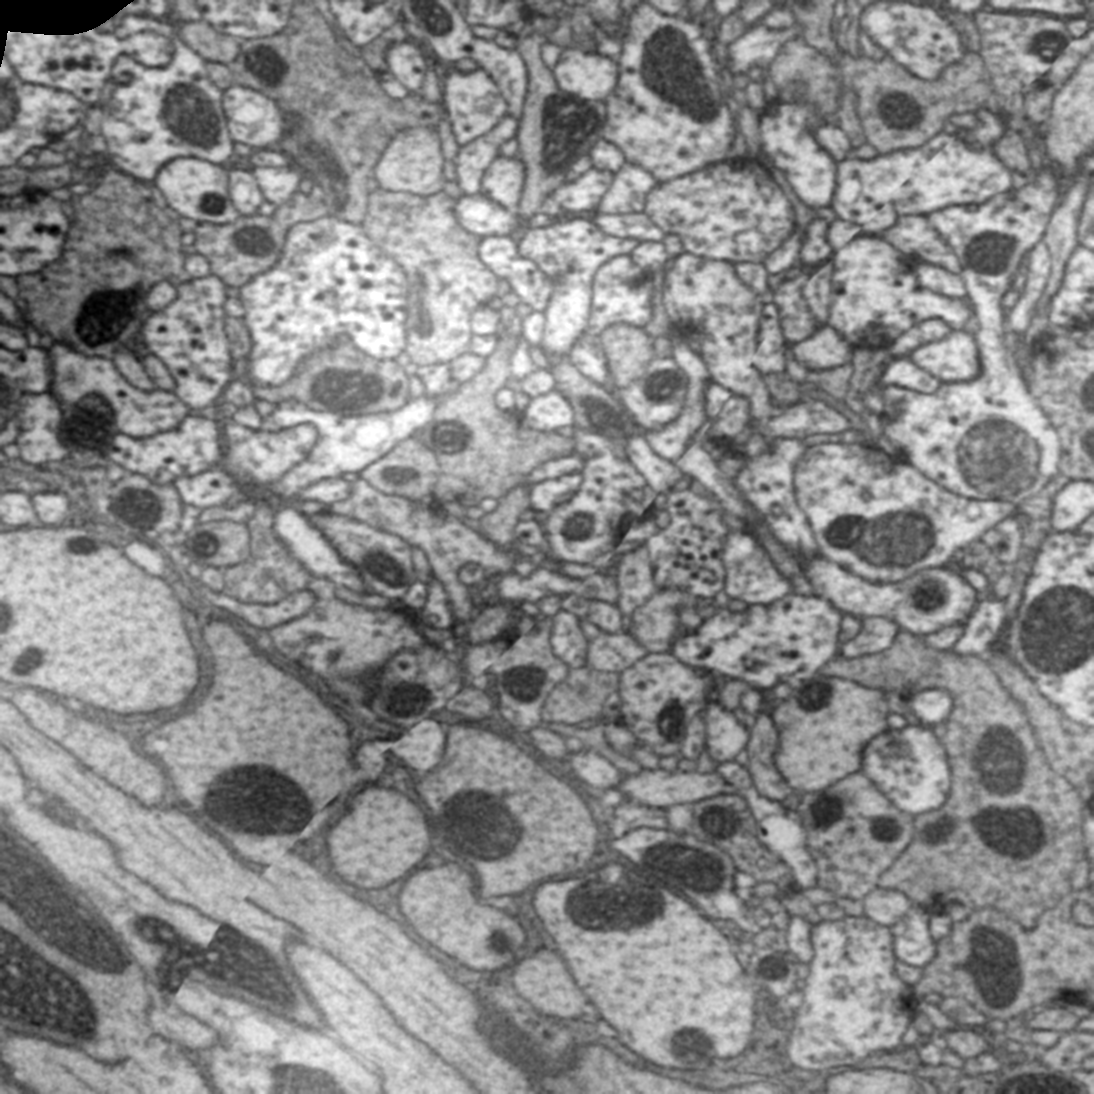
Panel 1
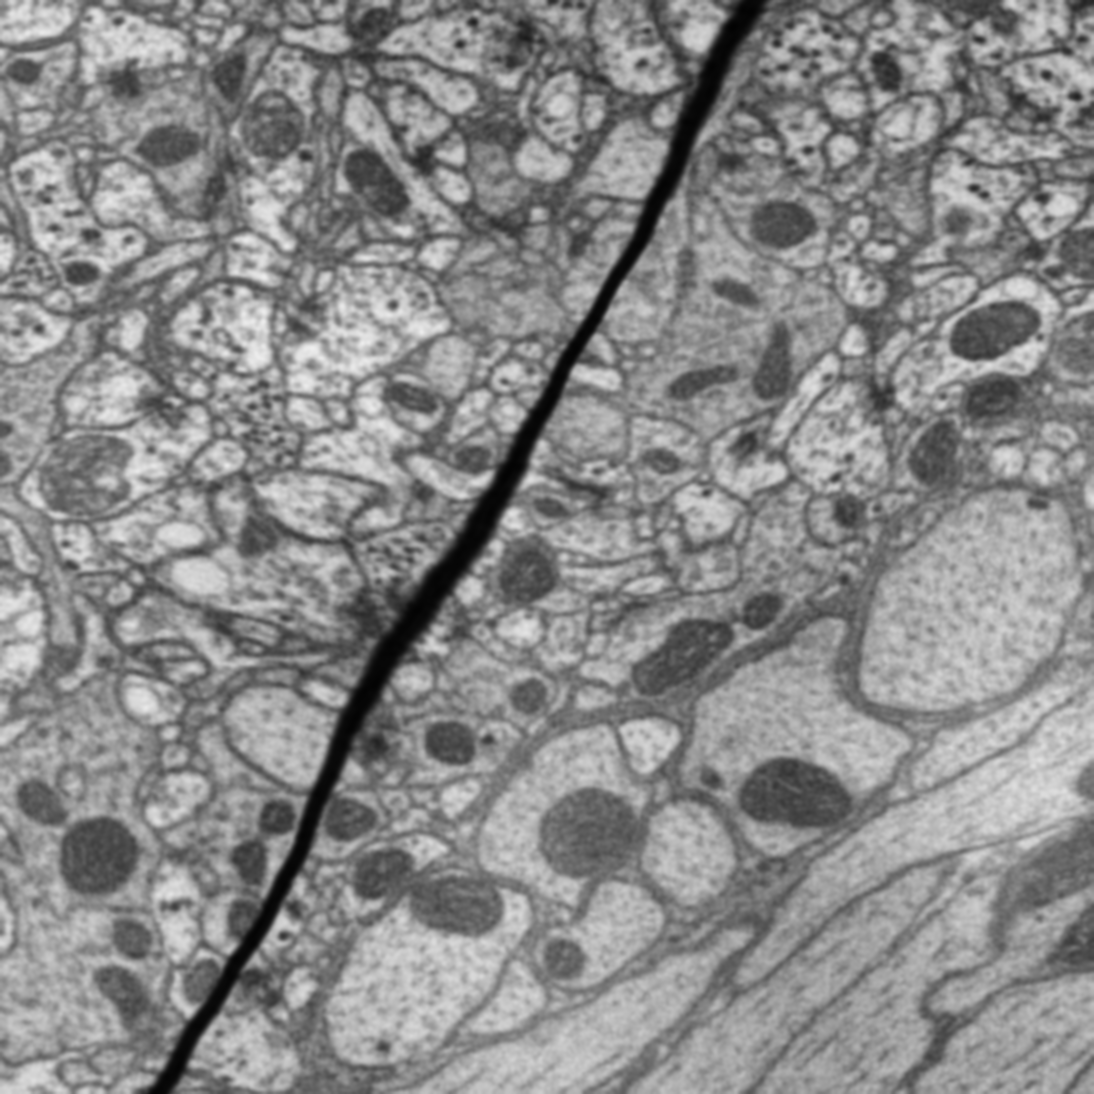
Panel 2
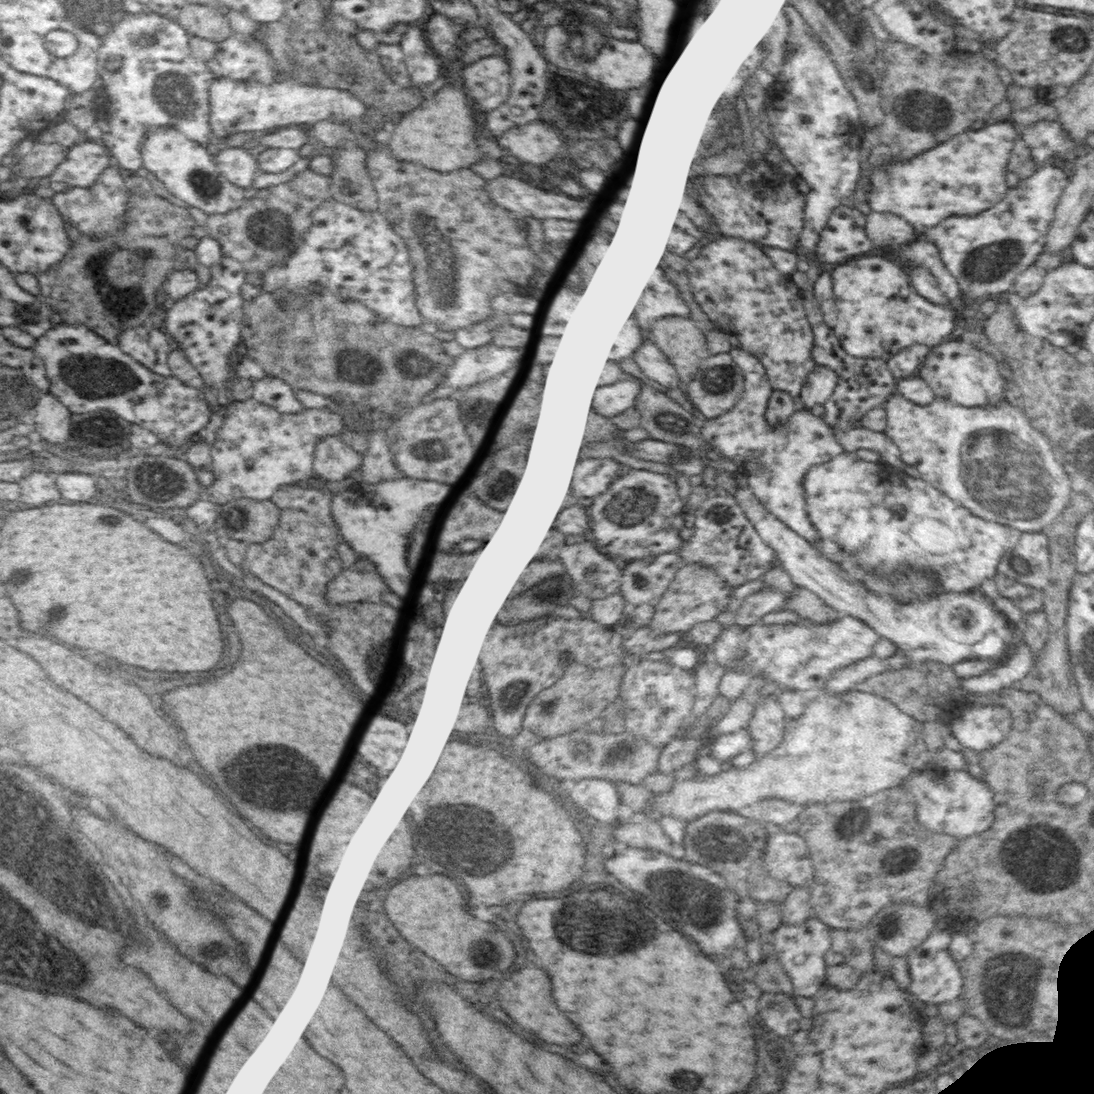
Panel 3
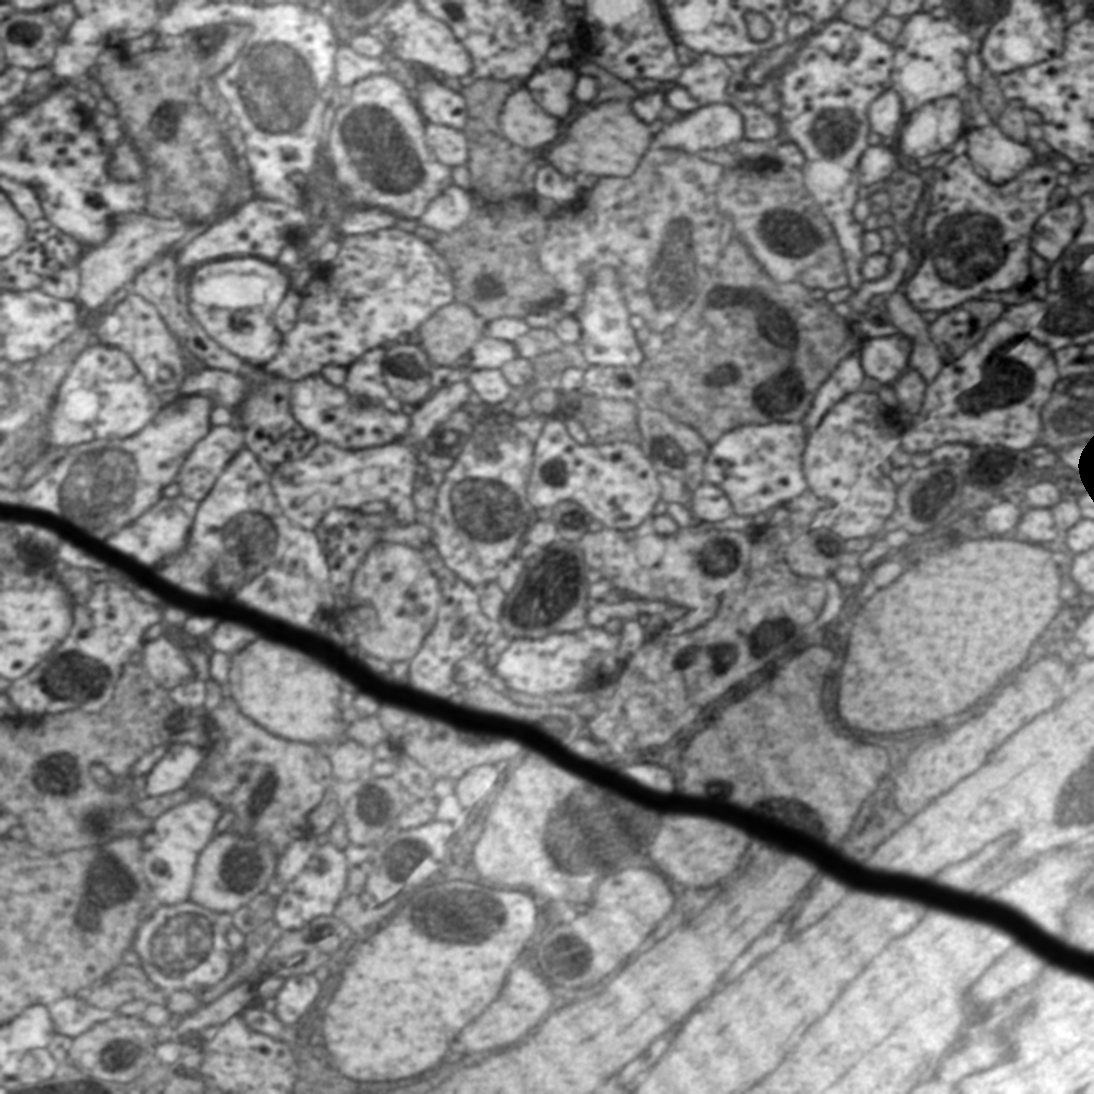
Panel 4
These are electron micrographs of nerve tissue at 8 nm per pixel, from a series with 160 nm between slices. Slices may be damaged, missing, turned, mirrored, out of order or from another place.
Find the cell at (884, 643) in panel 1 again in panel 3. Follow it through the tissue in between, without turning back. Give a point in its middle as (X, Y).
(848, 677)

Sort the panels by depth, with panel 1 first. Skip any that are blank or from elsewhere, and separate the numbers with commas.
1, 3, 2, 4

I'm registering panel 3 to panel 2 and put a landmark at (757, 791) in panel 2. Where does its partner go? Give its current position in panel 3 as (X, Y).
(317, 783)

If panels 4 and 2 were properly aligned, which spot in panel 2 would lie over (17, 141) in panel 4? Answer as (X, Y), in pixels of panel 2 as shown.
(8, 173)

